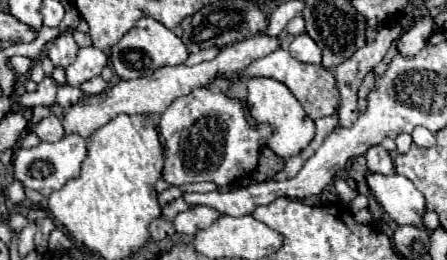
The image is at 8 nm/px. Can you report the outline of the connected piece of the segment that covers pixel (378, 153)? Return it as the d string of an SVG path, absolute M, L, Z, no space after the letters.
M372 146L366 152L366 162L368 162L368 172L372 172L372 174L384 174L384 176L394 174L392 158L382 146Z

